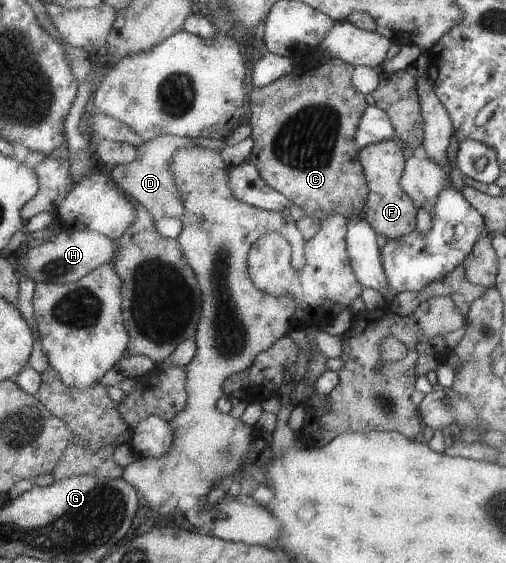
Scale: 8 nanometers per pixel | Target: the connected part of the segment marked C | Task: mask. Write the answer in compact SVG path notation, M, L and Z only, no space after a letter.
M298 57L294 63L294 69L284 74L277 81L270 82L266 87L251 88L247 97L252 116L250 124L253 127L252 135L255 137L255 146L250 152L248 160L258 166L259 172L275 192L287 197L292 204L299 206L304 211L304 215L312 219L318 219L320 222L334 214L340 214L347 220L361 215L362 206L365 204L368 188L366 187L365 171L362 169L362 163L358 159L358 148L354 145L354 134L357 132L358 121L362 118L362 113L366 110L364 94L355 88L352 82L354 66L344 63L341 59L335 57L307 57L307 60Z

